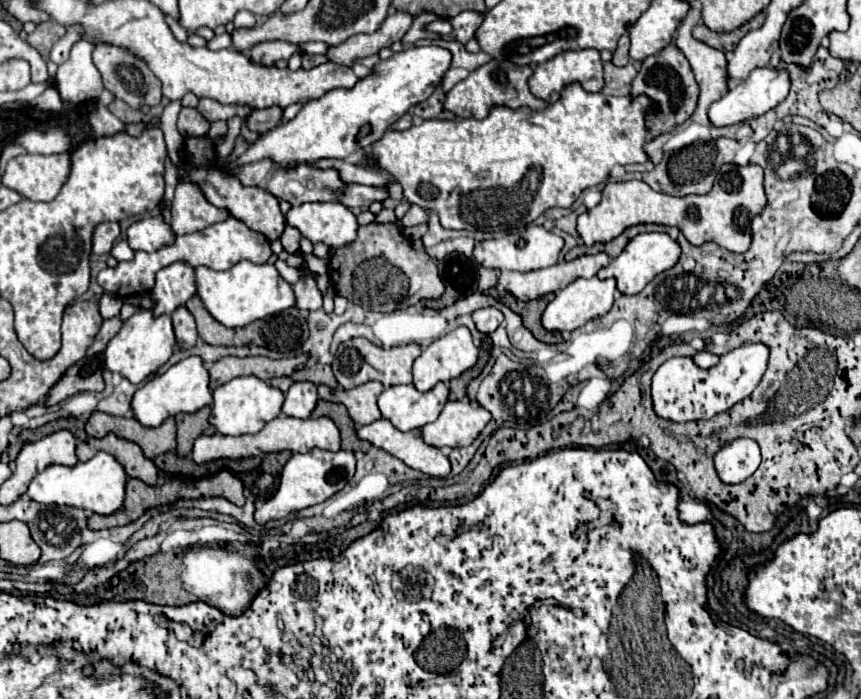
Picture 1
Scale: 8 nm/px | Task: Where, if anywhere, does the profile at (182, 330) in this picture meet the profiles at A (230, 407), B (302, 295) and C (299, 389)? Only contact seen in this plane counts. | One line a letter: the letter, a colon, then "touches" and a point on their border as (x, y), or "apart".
A: apart
B: apart
C: apart

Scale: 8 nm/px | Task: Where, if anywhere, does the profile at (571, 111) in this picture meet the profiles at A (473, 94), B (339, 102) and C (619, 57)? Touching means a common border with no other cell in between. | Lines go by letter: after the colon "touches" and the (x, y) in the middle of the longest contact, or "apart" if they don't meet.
A: touches (501, 105)
B: touches (375, 139)
C: apart

